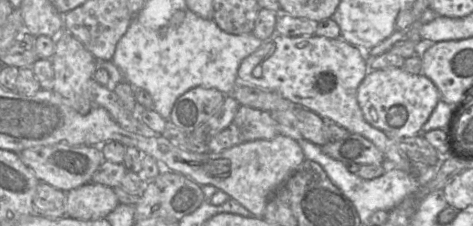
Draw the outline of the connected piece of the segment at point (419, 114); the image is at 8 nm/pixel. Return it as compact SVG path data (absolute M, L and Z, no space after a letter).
M400 67L369 70L357 89L364 119L388 134L415 136L441 100L437 86L424 74L411 74Z

